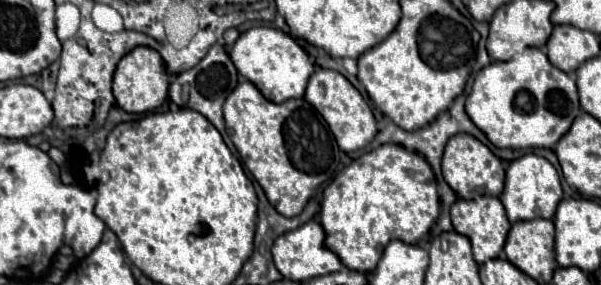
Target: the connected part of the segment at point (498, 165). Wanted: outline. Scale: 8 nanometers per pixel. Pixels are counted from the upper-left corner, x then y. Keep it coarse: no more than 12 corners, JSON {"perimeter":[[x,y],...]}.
{"perimeter":[[472,135],[446,143],[442,175],[462,199],[500,195],[502,161]]}

